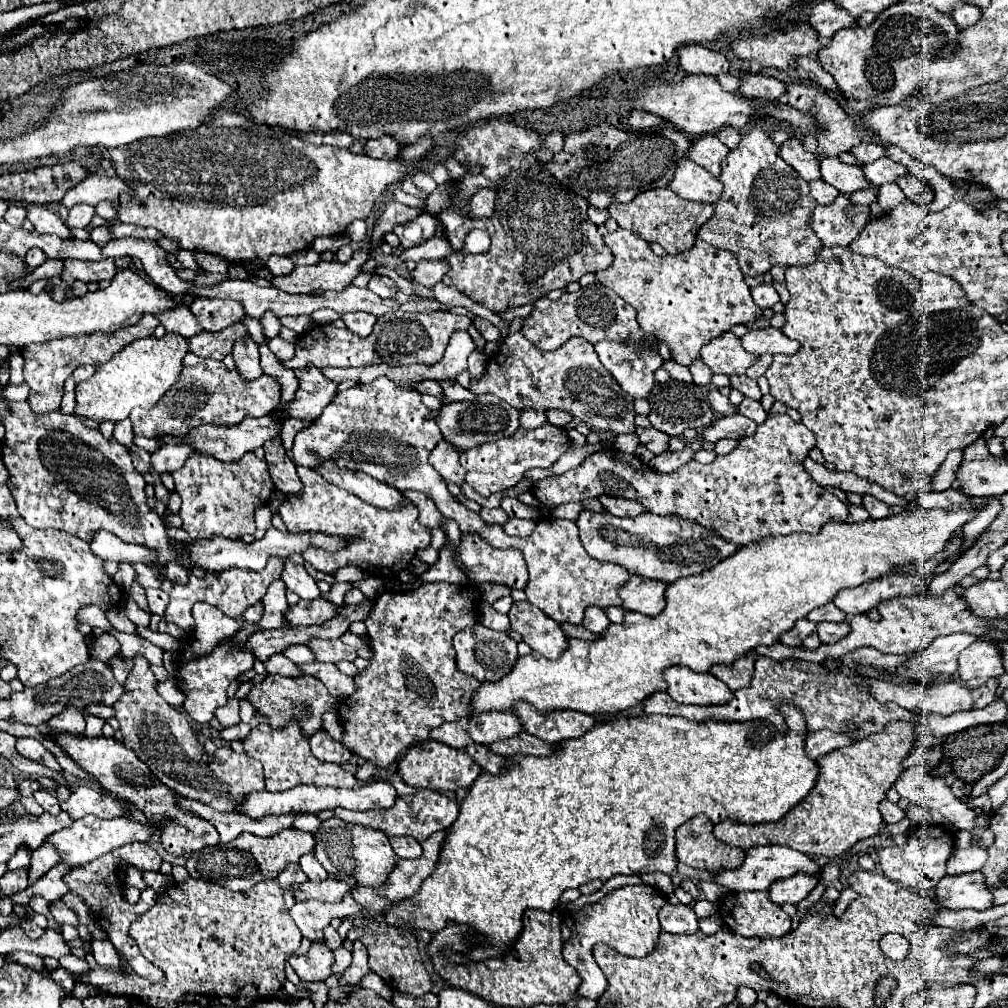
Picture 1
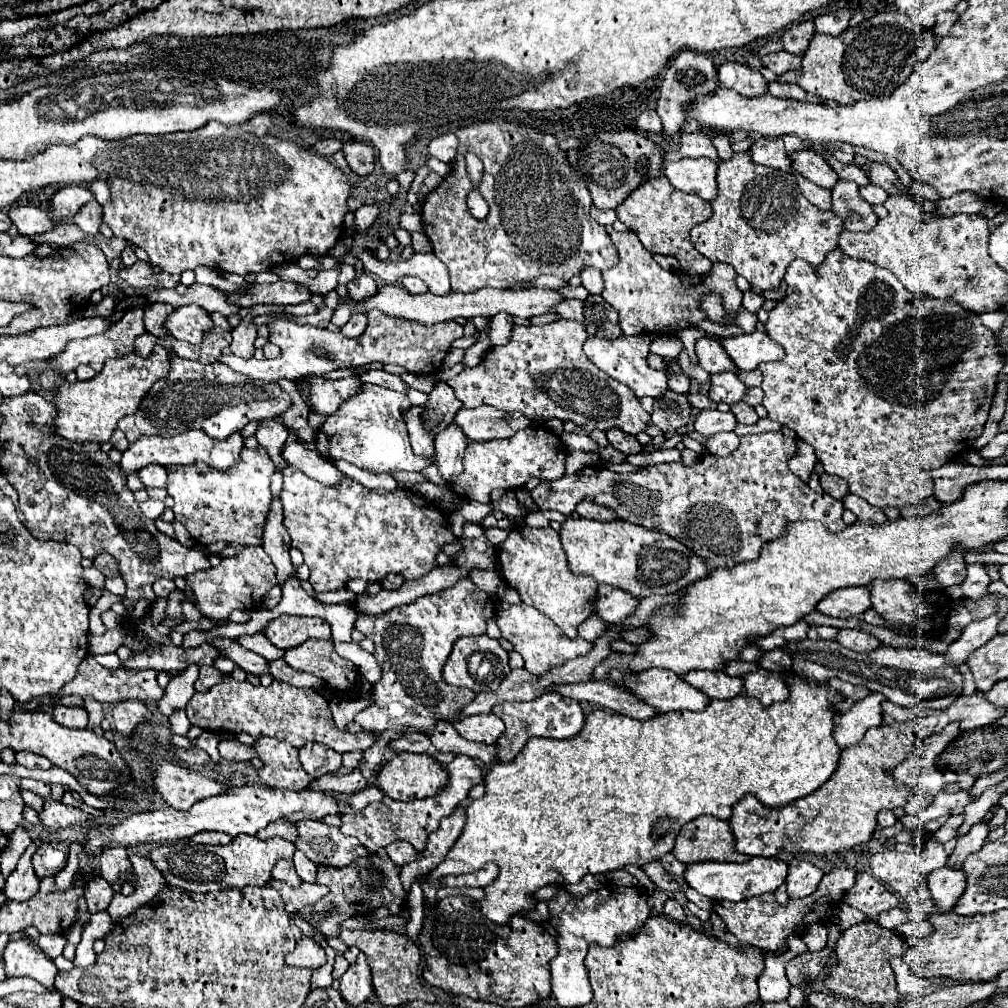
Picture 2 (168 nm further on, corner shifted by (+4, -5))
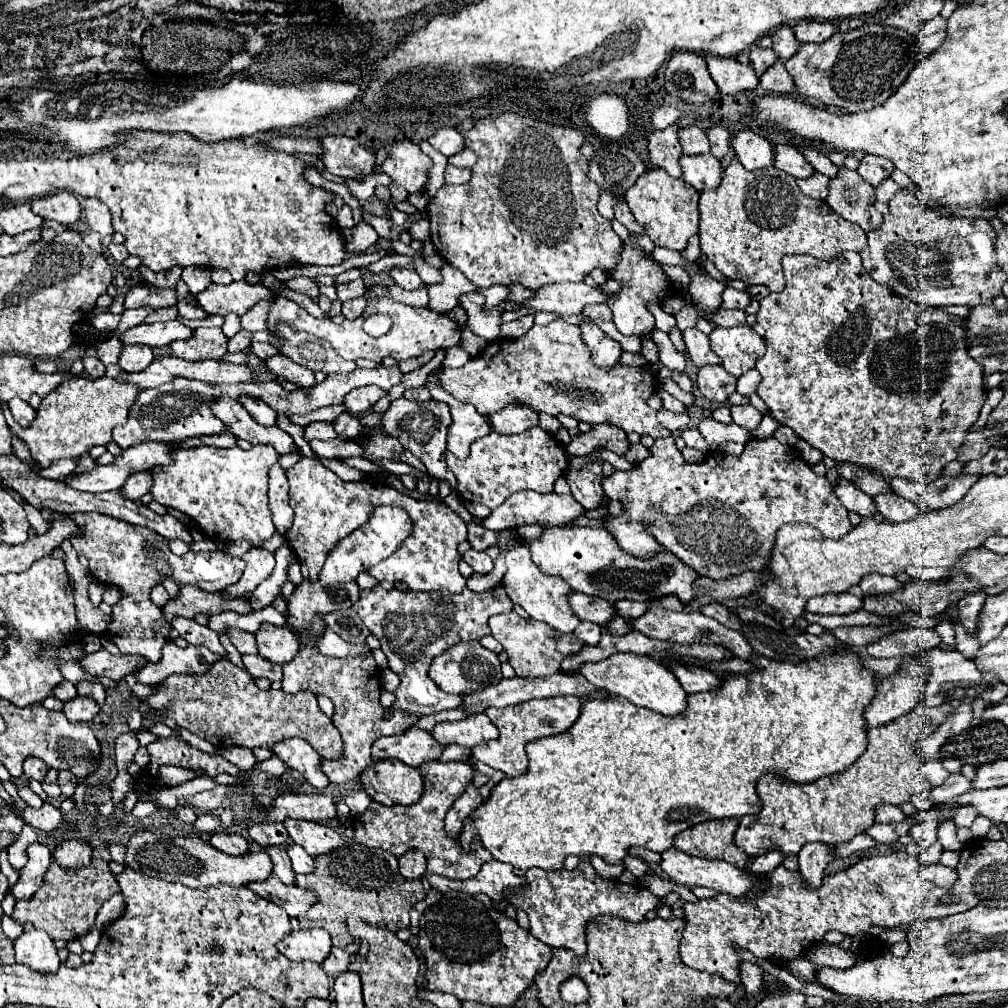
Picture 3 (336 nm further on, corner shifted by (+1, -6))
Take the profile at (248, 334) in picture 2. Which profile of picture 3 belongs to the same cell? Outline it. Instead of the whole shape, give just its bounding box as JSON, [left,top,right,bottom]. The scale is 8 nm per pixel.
[241,302,271,332]

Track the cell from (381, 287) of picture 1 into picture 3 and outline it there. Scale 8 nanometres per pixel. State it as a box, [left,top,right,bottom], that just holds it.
[337,278,367,302]

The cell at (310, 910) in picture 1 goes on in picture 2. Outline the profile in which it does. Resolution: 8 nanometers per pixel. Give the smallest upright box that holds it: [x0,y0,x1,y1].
[310,933,334,991]

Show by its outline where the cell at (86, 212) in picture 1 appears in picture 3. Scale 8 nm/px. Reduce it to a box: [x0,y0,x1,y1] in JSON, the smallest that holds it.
[83,198,111,236]

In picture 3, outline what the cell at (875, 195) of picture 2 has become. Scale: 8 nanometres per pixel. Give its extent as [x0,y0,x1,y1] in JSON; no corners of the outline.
[875,178,899,204]

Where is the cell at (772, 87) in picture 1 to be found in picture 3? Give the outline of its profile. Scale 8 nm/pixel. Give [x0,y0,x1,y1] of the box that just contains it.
[707,56,759,94]

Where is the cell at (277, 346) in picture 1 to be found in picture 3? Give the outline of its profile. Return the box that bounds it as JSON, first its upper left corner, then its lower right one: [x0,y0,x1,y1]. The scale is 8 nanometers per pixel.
[251,342,279,358]

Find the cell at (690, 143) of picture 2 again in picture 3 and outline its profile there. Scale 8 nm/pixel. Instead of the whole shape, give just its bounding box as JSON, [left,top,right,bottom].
[679,126,709,154]

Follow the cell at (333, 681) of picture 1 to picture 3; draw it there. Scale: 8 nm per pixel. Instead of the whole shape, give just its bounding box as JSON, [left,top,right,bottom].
[243,654,283,682]

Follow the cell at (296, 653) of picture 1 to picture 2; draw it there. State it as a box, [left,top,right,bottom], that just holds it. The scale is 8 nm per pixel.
[236,633,284,661]

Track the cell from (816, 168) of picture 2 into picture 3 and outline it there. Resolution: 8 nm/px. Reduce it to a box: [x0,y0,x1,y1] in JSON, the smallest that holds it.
[775,144,815,178]

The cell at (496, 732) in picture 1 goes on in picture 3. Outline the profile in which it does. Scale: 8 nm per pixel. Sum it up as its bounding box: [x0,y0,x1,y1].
[433,712,499,748]

